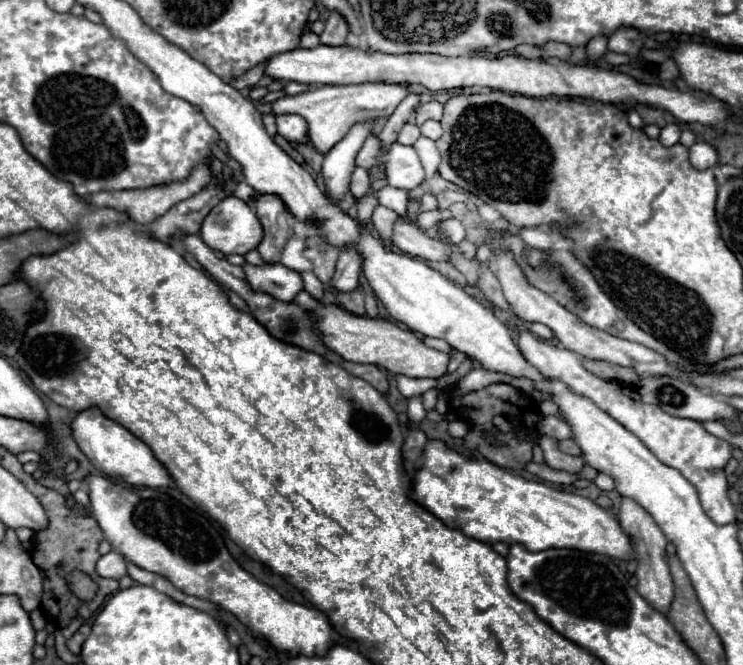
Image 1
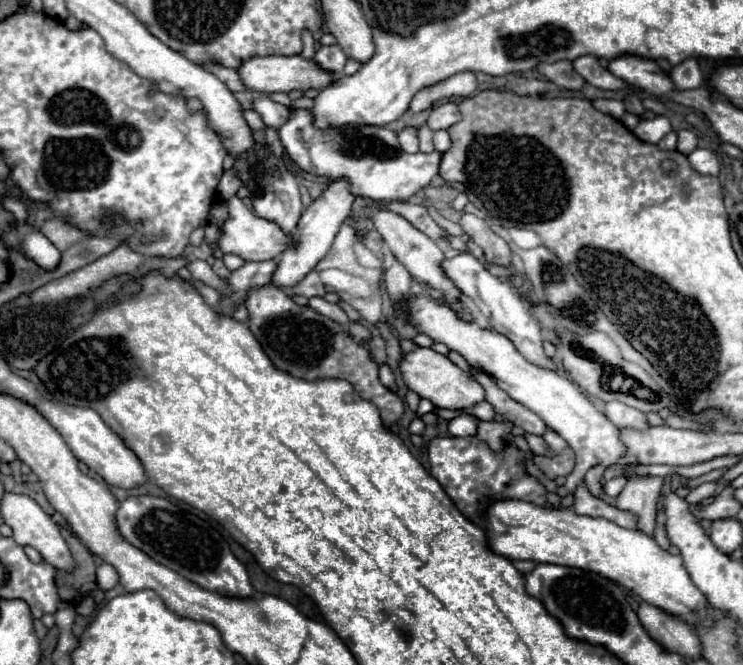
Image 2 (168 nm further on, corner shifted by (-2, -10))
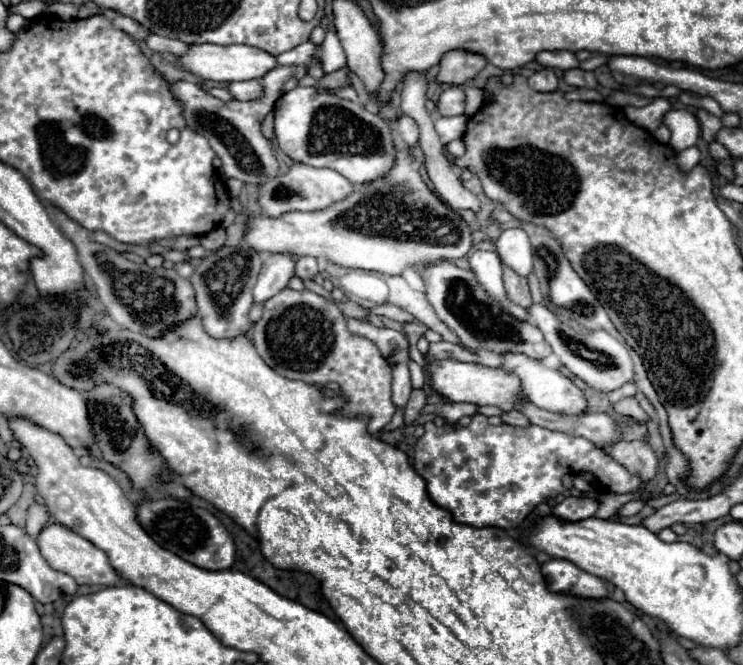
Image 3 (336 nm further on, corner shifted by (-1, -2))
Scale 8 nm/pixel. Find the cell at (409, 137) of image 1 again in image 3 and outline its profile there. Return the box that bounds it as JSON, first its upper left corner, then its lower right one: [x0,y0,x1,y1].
[395,115,419,147]

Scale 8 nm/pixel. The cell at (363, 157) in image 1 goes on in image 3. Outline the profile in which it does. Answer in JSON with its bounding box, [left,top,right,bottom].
[275,87,397,185]

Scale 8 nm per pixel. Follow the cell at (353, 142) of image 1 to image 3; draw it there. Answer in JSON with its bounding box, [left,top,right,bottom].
[253,253,295,303]

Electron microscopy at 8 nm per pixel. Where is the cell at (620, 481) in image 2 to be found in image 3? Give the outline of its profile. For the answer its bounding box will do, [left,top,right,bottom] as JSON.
[415,415,641,529]

